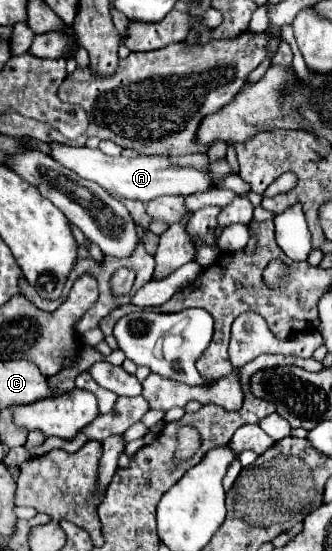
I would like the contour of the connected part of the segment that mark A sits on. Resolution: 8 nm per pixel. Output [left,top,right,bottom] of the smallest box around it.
[49,142,231,200]

